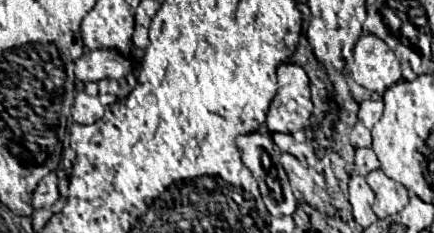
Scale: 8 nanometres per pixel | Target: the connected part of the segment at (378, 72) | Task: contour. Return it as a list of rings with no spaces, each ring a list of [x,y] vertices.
[[[361,35],[355,45],[355,67],[351,79],[373,93],[385,93],[401,79],[397,55],[375,35]]]

